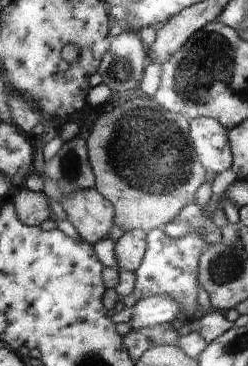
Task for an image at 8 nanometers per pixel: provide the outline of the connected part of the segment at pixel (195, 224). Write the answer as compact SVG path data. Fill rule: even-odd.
M195 203L183 207L175 216L175 219L172 219L161 228L169 238L183 237L186 234L197 232L206 239L207 245L222 242L220 228L213 221L206 218L203 209Z

